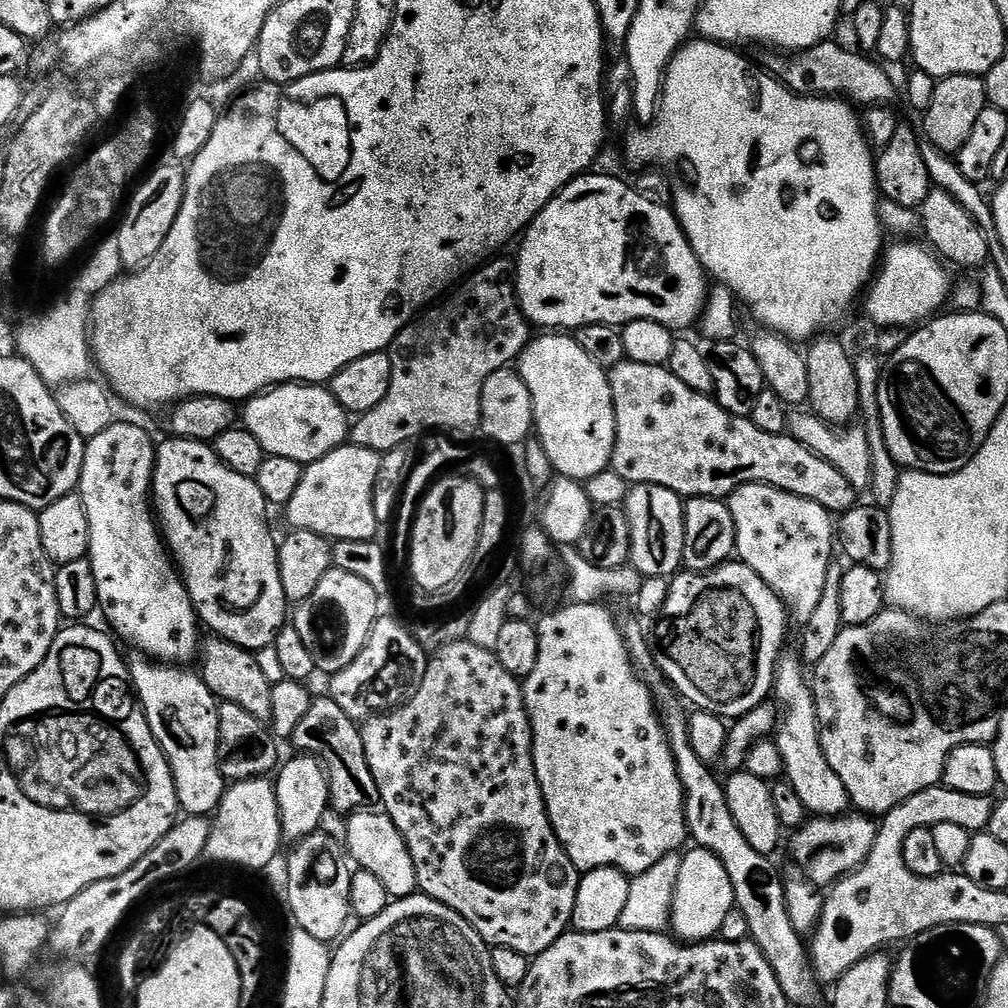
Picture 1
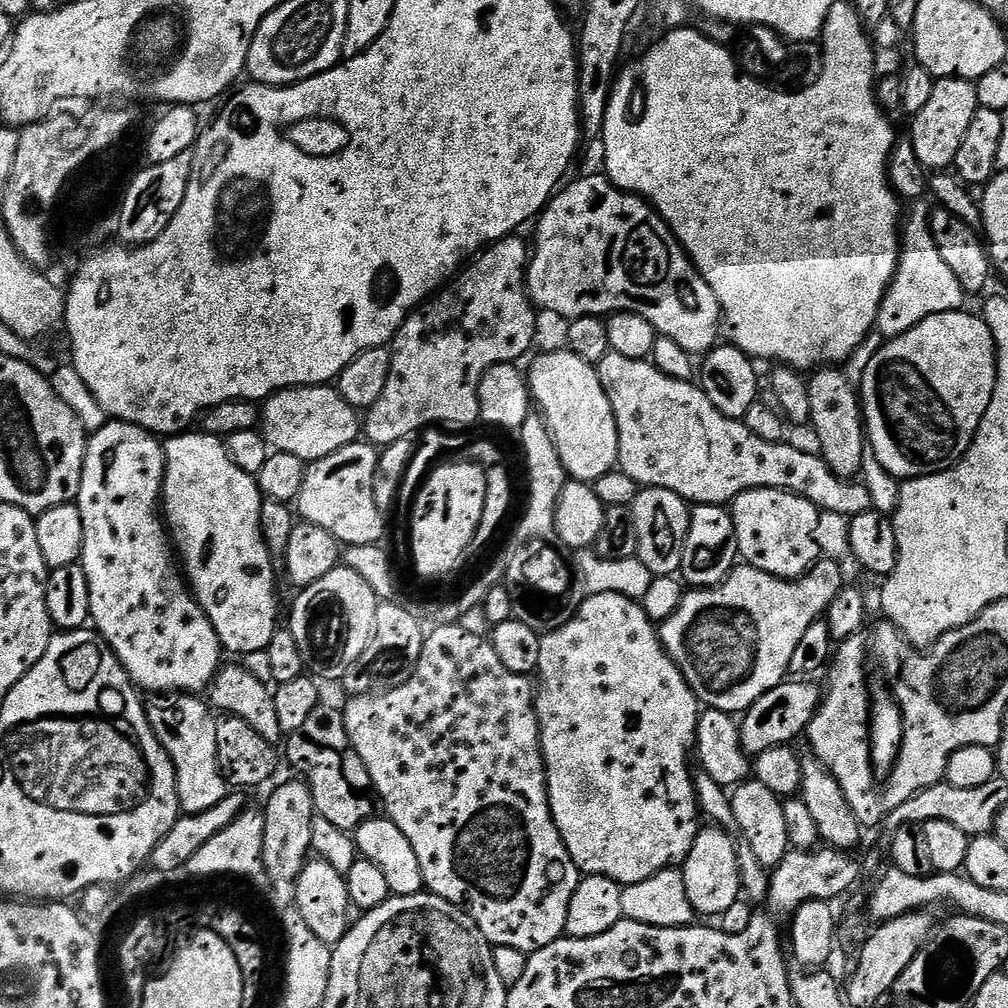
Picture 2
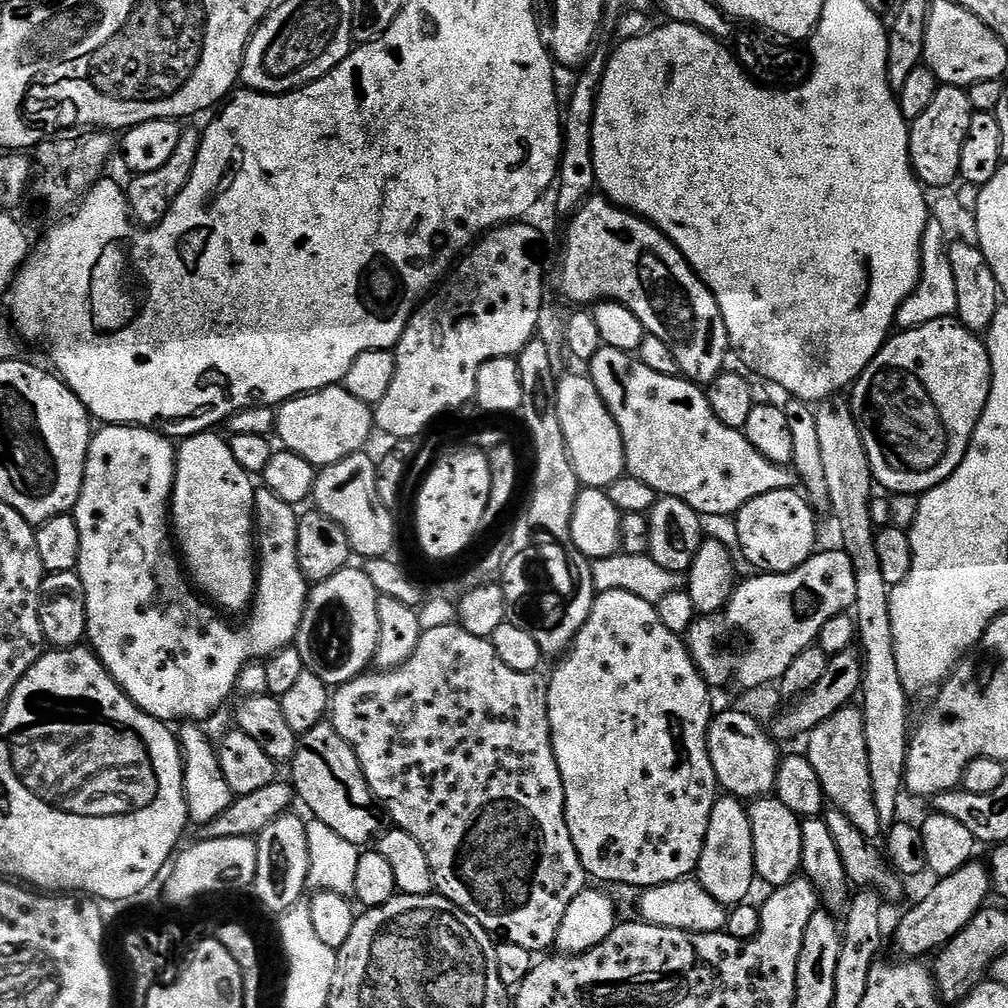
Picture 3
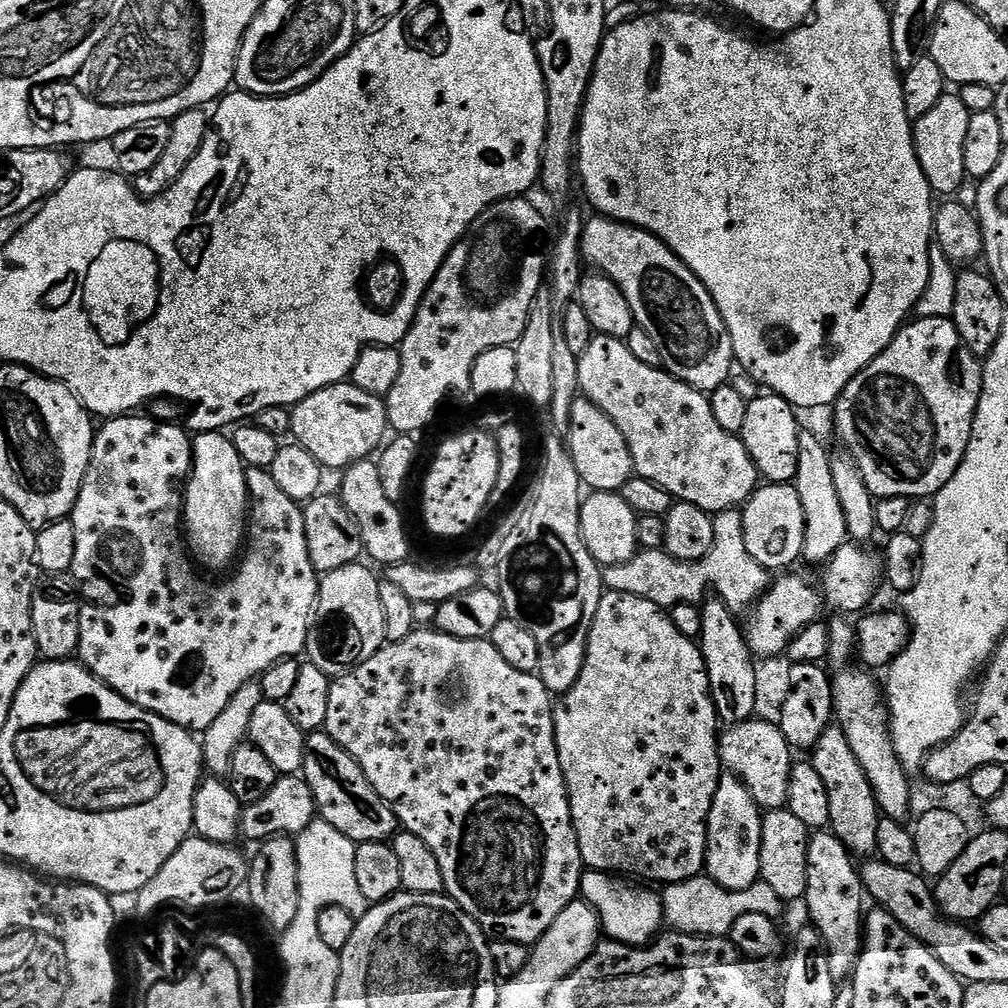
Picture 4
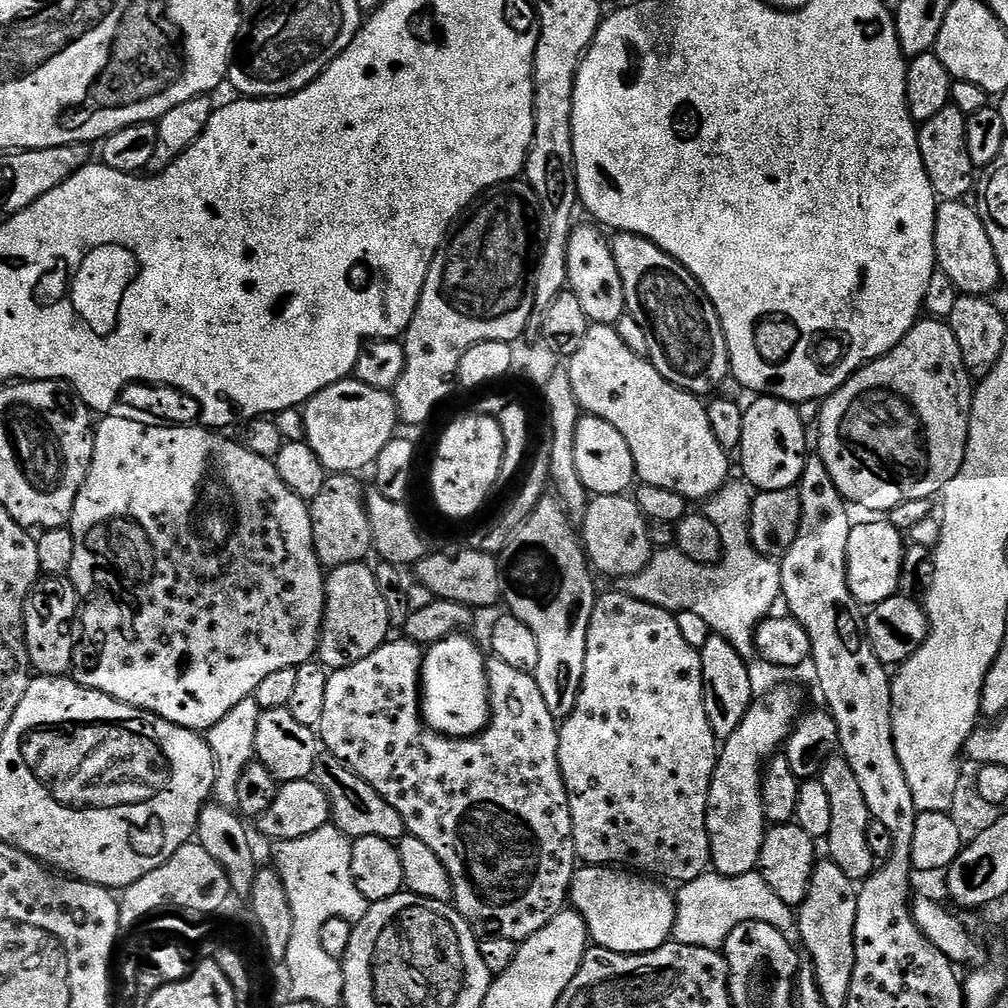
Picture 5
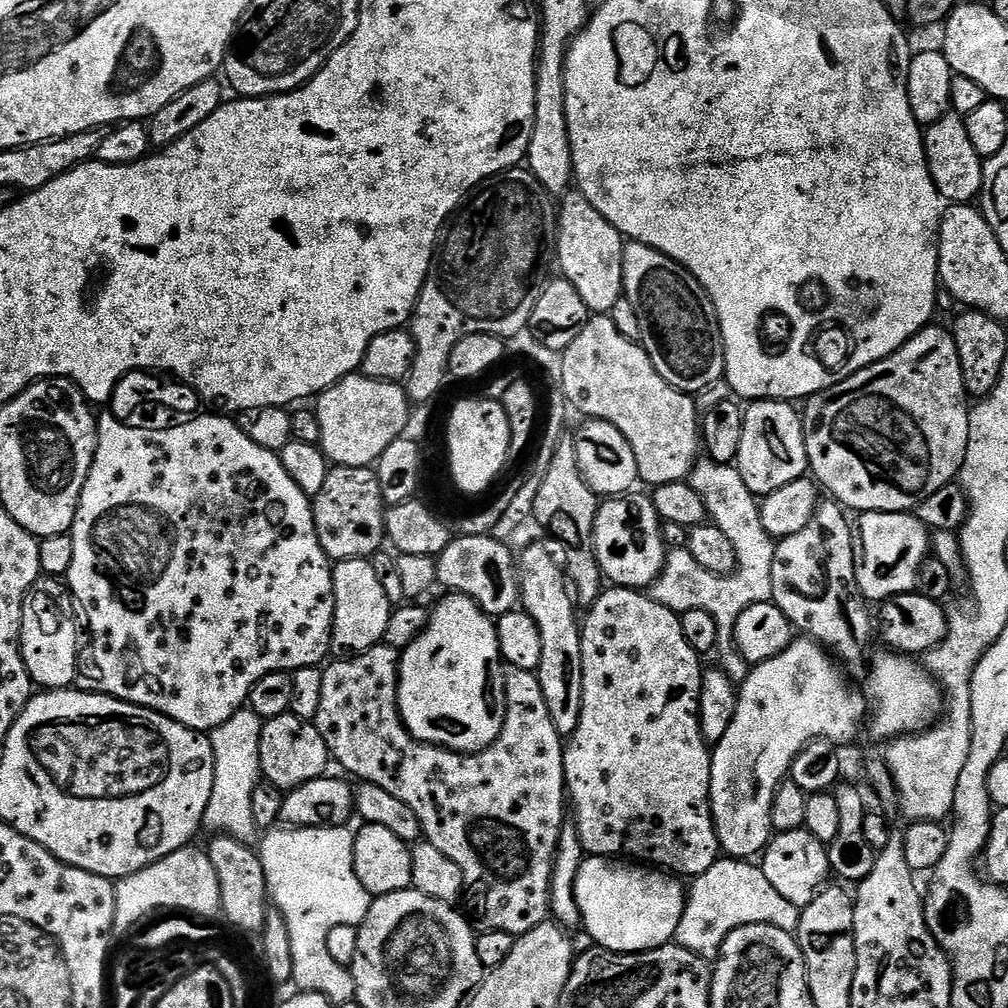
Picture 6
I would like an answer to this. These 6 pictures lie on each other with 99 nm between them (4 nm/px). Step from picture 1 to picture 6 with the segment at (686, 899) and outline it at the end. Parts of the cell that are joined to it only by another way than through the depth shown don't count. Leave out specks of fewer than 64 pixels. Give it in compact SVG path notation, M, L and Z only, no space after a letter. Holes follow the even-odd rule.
M796 638L791 644L787 644L779 654L770 658L766 662L755 665L749 671L744 684L739 685L736 697L736 709L734 710L734 722L730 722L730 730L722 734L722 738L715 741L711 749L712 754L712 820L716 823L716 837L721 849L732 858L756 858L763 853L768 846L768 841L772 839L772 823L770 822L770 810L776 797L776 789L784 783L786 777L792 771L794 758L798 758L800 751L813 740L827 740L833 746L848 744L860 732L860 723L864 720L864 715L868 712L868 704L864 701L864 696L860 692L855 692L850 685L844 681L841 665L834 662L827 648L823 644L811 638Z

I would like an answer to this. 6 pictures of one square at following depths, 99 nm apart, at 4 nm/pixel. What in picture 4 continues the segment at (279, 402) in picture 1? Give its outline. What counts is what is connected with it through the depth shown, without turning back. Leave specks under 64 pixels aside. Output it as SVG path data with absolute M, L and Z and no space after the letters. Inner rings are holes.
M350 382L332 384L310 394L295 405L291 413L291 439L310 450L328 470L346 470L358 460L369 459L385 443L390 432L385 401L374 394L366 394L366 390L358 390L358 386Z

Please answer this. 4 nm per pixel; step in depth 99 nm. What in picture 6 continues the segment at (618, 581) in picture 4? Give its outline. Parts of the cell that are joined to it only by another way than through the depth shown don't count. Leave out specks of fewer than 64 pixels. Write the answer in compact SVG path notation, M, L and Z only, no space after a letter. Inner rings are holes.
M707 458L700 459L697 459L690 469L690 483L694 490L698 490L698 494L706 506L708 520L716 524L718 530L722 530L722 534L726 534L726 538L730 538L730 542L734 546L734 554L738 554L736 570L729 576L719 576L718 574L710 574L699 570L691 570L692 572L671 572L671 570L665 570L652 583L650 595L654 602L666 606L677 614L683 614L692 610L702 610L711 618L714 618L719 632L718 652L724 655L724 662L722 662L723 672L736 672L736 676L748 676L750 665L733 647L733 636L736 631L738 618L742 618L742 614L747 608L755 604L769 603L772 599L772 579L770 574L774 571L774 550L776 549L777 541L768 533L766 526L762 526L762 514L760 513L758 498L752 493L750 486L746 486L746 482L742 482L740 473L723 464L715 464L714 461Z

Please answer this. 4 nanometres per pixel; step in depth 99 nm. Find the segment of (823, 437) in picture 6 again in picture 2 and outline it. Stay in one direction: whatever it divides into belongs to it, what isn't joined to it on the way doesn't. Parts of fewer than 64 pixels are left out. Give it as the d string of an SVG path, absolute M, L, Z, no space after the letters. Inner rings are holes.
M968 310L934 314L926 318L922 323L914 326L908 333L889 339L881 349L878 350L874 358L870 361L870 366L866 367L866 372L859 387L859 399L862 405L863 424L866 427L866 442L877 455L877 460L900 482L913 480L919 476L934 476L937 472L945 472L952 468L960 459L968 453L970 446L976 437L978 426L990 406L990 398L994 394L996 385L996 343L990 334L990 326L984 320L983 315L971 316Z

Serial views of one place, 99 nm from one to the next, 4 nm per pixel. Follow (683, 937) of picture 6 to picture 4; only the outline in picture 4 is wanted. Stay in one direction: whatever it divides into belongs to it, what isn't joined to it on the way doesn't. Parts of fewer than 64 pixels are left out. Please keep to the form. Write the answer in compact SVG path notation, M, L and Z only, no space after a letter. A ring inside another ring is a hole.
M704 874L677 884L667 885L663 889L662 899L667 927L670 926L672 928L669 929L690 936L719 936L724 938L731 933L734 922L738 922L738 918L742 918L742 914L762 914L763 916L780 918L784 908L786 908L785 901L780 900L778 894L774 894L774 890L770 890L770 886L766 886L762 882L750 886L746 890L731 892L722 886L718 886Z

